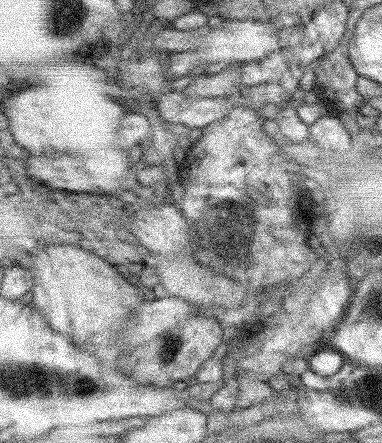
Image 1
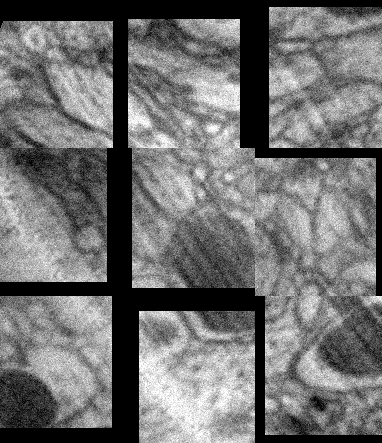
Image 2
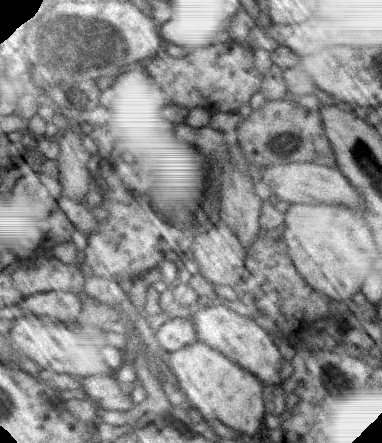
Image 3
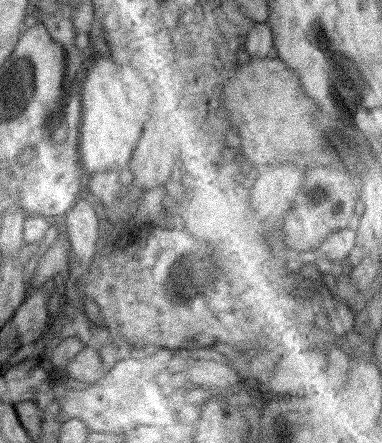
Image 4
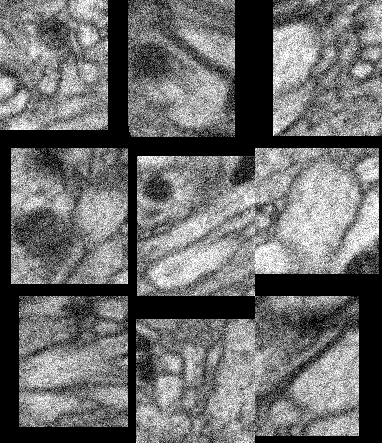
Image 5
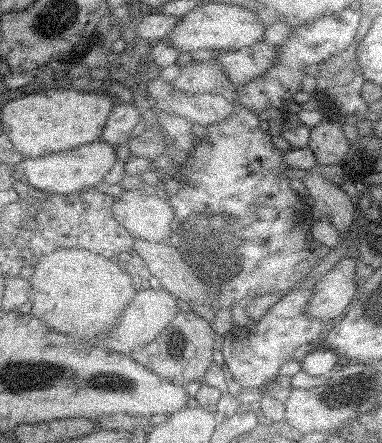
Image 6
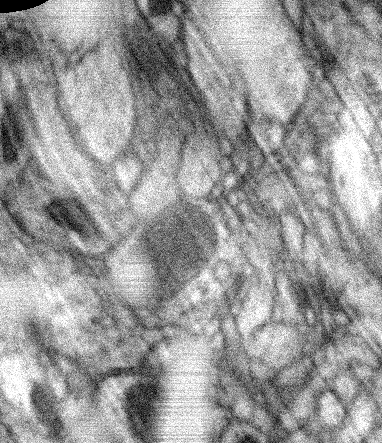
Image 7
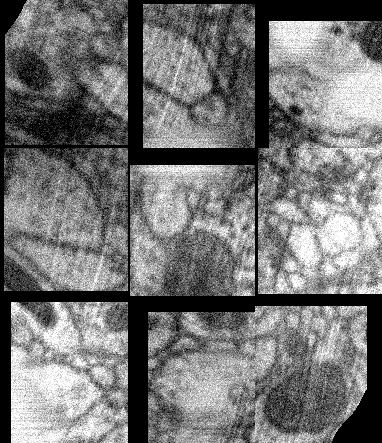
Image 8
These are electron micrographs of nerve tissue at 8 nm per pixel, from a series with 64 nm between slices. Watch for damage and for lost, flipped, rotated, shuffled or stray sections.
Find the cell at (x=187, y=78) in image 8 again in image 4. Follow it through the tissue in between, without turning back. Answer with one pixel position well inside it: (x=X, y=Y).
(x=118, y=102)

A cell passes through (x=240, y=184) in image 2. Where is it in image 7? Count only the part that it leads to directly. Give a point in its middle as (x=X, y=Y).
(x=259, y=257)

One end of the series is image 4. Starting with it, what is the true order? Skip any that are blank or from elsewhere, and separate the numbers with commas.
4, 5, 1, 6, 3, 8, 7, 2

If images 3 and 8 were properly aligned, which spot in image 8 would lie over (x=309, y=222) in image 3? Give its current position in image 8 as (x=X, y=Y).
(x=81, y=232)

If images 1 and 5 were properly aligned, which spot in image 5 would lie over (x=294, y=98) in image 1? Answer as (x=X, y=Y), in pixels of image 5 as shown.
(x=175, y=341)

